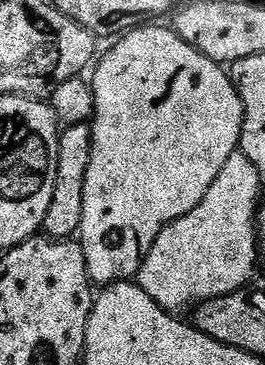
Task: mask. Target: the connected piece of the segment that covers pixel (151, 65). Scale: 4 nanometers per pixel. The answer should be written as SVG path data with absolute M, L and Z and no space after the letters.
M163 24L153 25L157 26L139 26L127 35L123 34L116 47L98 59L99 67L98 62L94 67L95 78L90 79L91 91L95 94L95 113L89 123L93 140L93 160L89 160L89 168L85 172L85 212L81 212L81 228L77 238L85 252L87 275L99 288L134 279L139 273L144 256L149 248L153 248L153 240L161 236L161 232L170 222L181 220L181 216L193 212L193 208L197 208L197 204L205 200L205 192L213 188L213 180L217 180L221 168L225 168L229 161L229 156L239 150L243 105L241 96L231 83L230 73L220 63L209 60L209 56L205 56L197 48L185 44L185 40L181 40L181 36L174 29L167 27L166 30Z

